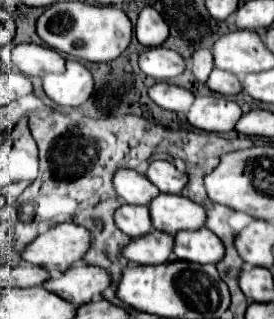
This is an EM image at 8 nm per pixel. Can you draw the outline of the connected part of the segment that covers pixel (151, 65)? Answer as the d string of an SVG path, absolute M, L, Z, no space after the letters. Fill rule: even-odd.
M156 46L156 48L144 50L138 56L138 66L150 78L172 80L172 78L176 78L176 76L180 76L184 72L186 62L174 50Z

